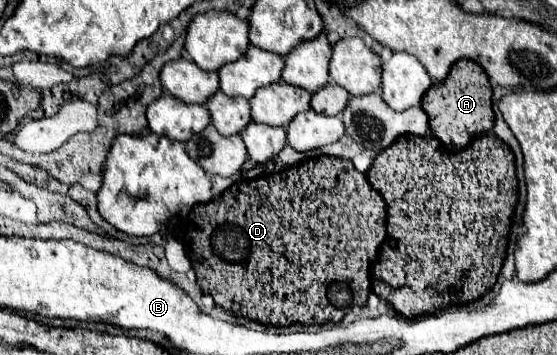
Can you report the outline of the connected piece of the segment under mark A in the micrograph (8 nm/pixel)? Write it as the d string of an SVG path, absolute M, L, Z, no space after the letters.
M459 60L451 66L445 82L435 82L421 98L421 108L429 116L429 128L435 138L439 138L447 150L463 150L477 134L491 130L493 108L491 108L491 86L485 70L473 60Z

